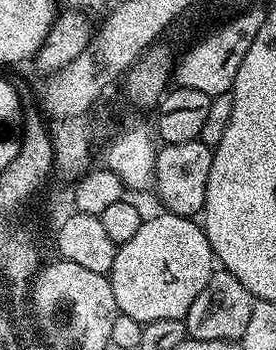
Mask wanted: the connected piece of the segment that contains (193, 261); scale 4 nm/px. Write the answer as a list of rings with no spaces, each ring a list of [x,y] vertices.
[[[160,212],[157,218],[145,217],[135,236],[126,240],[126,244],[122,244],[114,256],[110,281],[117,311],[126,316],[134,316],[134,320],[142,324],[150,320],[187,319],[190,304],[194,304],[198,292],[206,288],[213,269],[214,255],[199,221],[167,212]]]

